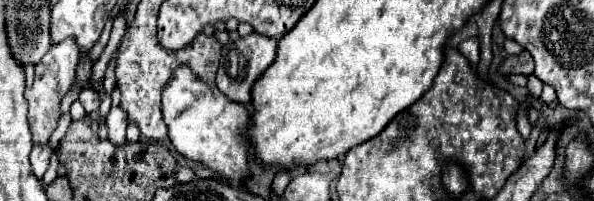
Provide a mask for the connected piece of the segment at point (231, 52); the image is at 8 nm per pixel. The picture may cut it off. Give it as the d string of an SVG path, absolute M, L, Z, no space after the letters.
M250 33L246 37L240 37L236 41L228 41L222 47L222 55L220 55L220 67L216 73L216 85L218 89L236 103L248 105L250 103L250 89L254 85L254 81L266 71L266 67L272 65L274 57L276 57L276 45L278 41L260 33Z

